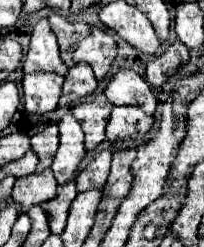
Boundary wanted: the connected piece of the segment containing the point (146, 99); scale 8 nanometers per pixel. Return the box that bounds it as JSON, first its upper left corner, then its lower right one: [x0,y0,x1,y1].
[105,69,157,115]

